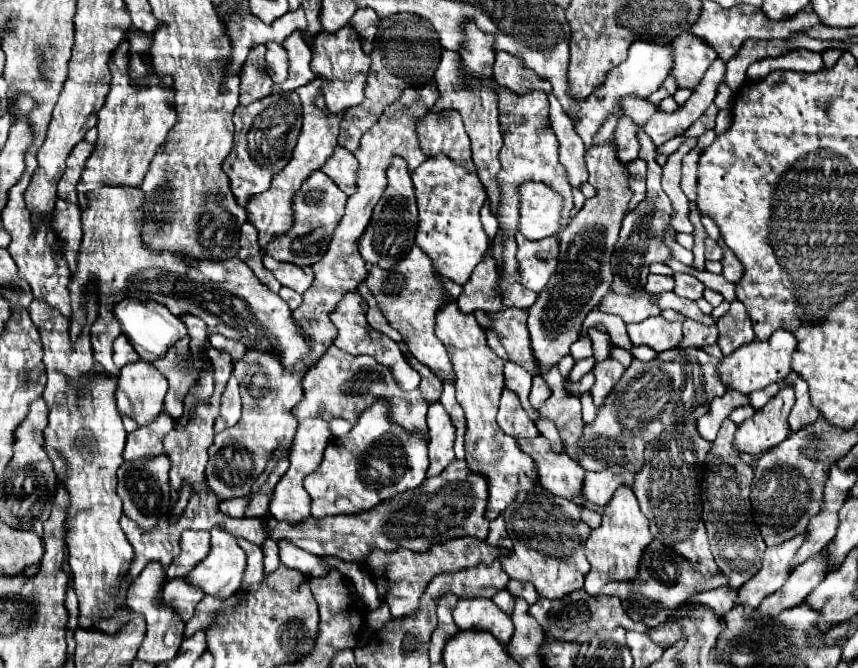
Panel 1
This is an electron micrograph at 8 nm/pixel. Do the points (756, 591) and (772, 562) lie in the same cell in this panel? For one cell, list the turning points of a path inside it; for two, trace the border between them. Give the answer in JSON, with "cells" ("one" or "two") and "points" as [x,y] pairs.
{"cells":"one","points":[[769,577]]}

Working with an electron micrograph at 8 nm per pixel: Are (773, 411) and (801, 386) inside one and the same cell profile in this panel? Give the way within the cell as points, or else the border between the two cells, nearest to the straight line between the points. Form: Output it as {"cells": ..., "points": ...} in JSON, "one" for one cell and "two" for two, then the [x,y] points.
{"cells":"two","points":[[792,432],[788,422],[788,418],[791,414],[791,409],[795,406],[796,401],[795,390],[793,386]]}

